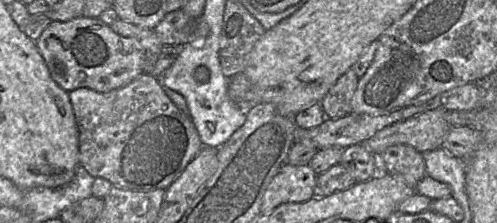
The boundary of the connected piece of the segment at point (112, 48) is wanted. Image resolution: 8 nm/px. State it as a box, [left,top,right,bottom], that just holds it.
[35,16,145,93]

